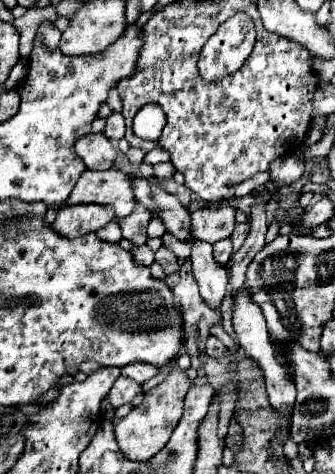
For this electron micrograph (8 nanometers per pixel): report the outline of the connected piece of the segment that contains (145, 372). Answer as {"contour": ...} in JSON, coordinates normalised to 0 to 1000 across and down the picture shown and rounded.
{"contour":[[[403,762],[403,766],[385,766],[373,774],[361,774],[361,791],[367,795],[385,795],[397,804],[415,804],[415,808],[433,808],[439,800],[463,795],[469,791],[469,774],[445,770],[445,766],[421,766],[421,762]]]}

